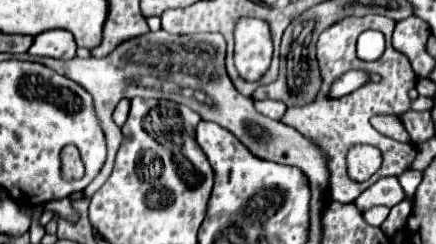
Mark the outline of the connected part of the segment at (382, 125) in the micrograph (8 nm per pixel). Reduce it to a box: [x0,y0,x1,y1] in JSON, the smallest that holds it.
[370,115,410,143]

